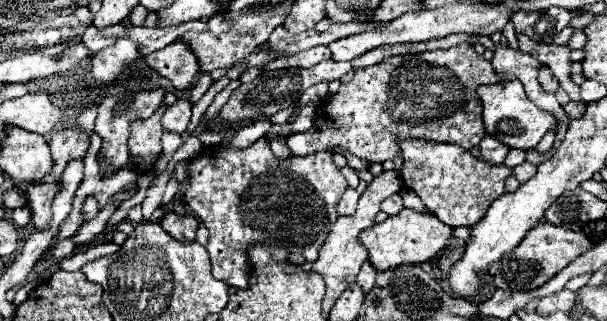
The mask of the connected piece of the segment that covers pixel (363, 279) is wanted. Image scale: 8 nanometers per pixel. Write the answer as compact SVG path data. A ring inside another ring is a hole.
M370 260L360 268L360 274L356 276L356 282L362 286L362 290L364 292L370 292L372 290L372 286L374 286L374 282L376 282L376 268L374 266L370 266Z

